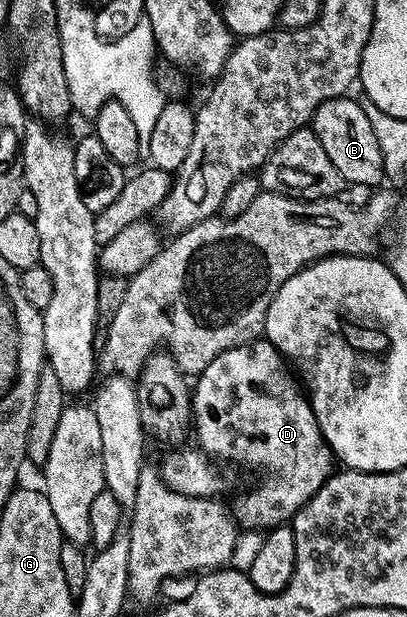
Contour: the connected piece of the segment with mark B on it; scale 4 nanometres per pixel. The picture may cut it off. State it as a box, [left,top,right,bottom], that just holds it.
[309,95,385,187]

